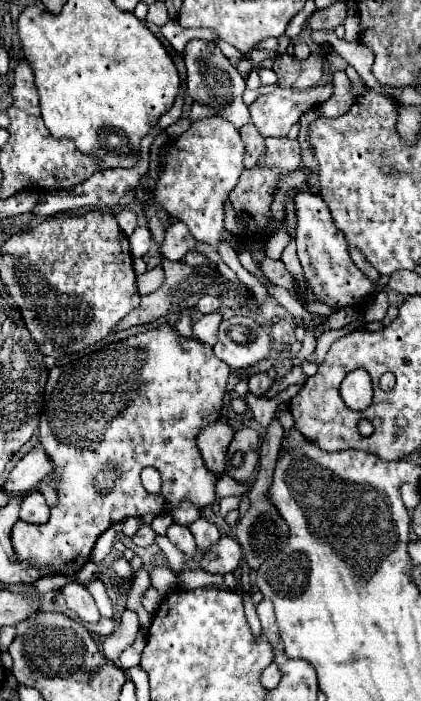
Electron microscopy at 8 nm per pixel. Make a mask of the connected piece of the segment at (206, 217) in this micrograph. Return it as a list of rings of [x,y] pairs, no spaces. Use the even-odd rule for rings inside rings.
[[[222,117],[198,119],[196,123],[192,123],[192,127],[186,133],[176,137],[176,145],[170,143],[166,151],[168,151],[166,169],[164,169],[166,177],[158,179],[154,187],[154,193],[152,193],[154,207],[164,209],[170,217],[188,225],[196,241],[216,247],[222,261],[252,291],[254,299],[260,305],[264,305],[268,299],[266,287],[240,265],[238,253],[226,241],[222,241],[224,239],[224,203],[228,201],[230,189],[236,185],[240,173],[244,171],[246,147],[240,137],[240,131]]]

